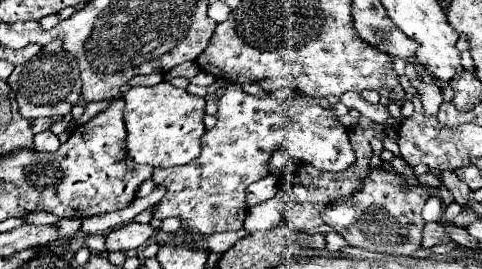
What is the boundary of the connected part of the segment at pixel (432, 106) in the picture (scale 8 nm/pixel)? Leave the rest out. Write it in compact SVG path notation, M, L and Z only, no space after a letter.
M407 65L407 71L405 75L409 77L411 85L415 87L417 93L421 95L421 103L423 103L423 109L427 115L431 117L437 117L437 111L439 111L439 105L443 103L443 96L441 89L435 84L426 84L419 79L419 71L415 65Z

